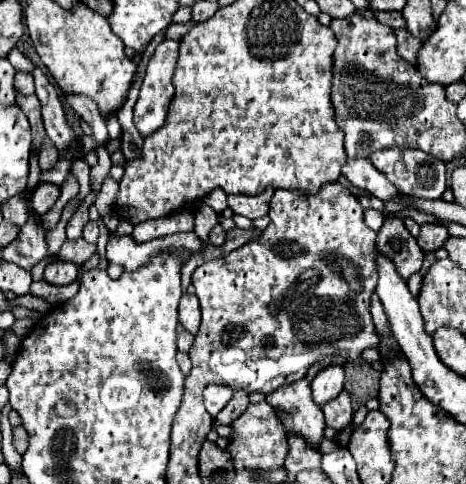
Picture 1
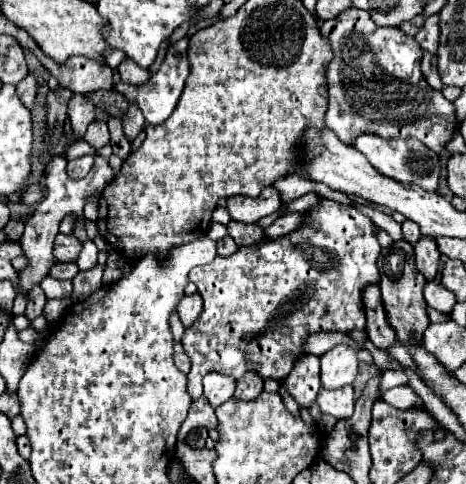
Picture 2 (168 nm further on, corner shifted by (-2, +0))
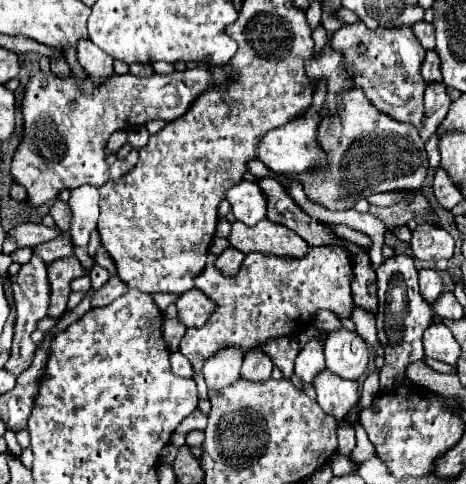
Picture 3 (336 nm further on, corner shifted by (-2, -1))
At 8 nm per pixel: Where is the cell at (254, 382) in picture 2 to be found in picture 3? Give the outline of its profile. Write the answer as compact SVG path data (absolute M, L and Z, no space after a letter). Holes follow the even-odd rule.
M249 349L249 353L245 353L241 377L249 381L265 381L271 377L271 369L273 369L273 363L261 349Z

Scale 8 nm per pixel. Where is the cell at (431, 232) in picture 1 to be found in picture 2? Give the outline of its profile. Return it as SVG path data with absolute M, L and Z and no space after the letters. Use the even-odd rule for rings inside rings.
M421 236L421 240L415 244L415 260L417 260L417 270L427 278L433 280L437 274L439 266L439 248L435 238L431 236Z

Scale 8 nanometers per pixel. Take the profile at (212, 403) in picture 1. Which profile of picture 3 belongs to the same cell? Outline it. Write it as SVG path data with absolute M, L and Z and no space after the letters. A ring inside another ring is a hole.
M225 347L223 351L211 355L203 365L207 387L221 391L229 383L235 383L235 379L239 379L241 363L243 363L243 351L239 347Z

